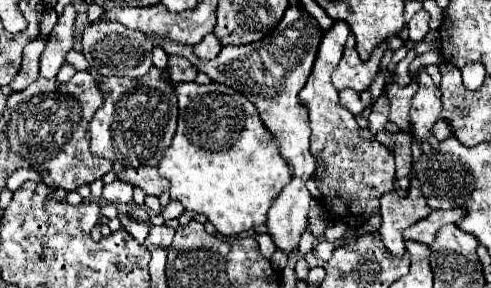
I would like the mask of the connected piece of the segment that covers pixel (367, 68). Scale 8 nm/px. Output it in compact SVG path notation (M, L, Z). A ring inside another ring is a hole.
M349 35L343 51L343 59L339 67L333 71L333 85L335 89L353 89L353 91L367 91L371 85L377 71L379 71L380 61L383 51L388 45L388 40L380 43L371 54L369 61L361 61L355 49L355 39Z

